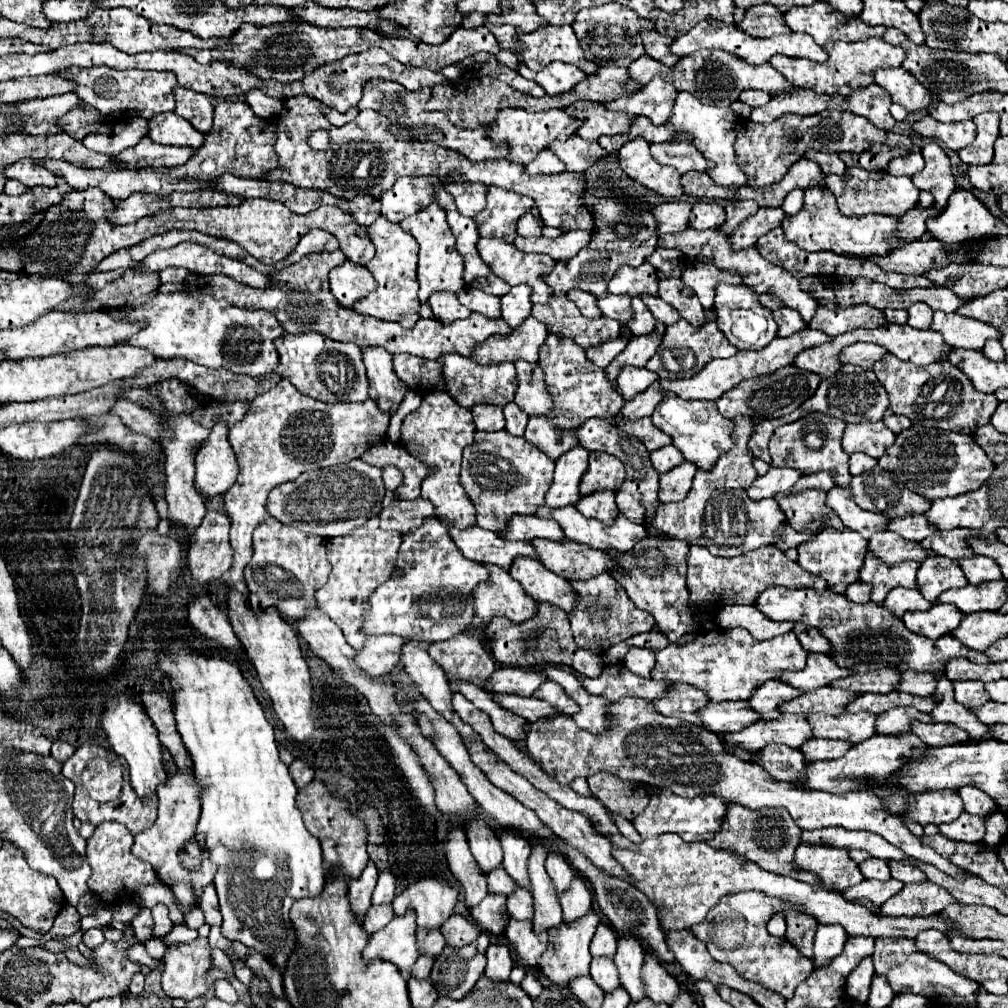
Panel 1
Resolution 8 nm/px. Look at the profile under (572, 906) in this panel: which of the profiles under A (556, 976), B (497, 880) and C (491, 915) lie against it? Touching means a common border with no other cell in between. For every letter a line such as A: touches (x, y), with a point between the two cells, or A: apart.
A: touches (577, 919)
B: apart
C: apart

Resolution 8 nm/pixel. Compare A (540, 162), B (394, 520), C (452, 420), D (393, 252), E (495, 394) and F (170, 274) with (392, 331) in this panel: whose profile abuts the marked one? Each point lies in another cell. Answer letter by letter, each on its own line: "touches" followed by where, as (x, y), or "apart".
A: apart
B: apart
C: apart
D: touches (385, 320)
E: touches (453, 353)
F: touches (176, 282)

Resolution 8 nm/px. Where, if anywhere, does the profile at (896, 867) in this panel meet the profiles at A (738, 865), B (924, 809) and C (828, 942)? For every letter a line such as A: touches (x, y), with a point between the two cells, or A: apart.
A: apart
B: apart
C: apart

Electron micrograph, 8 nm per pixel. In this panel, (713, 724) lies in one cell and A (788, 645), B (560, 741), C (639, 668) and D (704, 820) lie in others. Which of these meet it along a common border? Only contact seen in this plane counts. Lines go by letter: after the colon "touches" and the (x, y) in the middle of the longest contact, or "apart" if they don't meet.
A: touches (729, 700)
B: touches (710, 730)
C: apart
D: apart

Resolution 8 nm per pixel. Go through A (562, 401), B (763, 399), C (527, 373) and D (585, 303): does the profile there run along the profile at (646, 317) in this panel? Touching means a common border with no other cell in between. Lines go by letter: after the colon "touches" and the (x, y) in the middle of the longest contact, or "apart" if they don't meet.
A: apart
B: apart
C: apart
D: apart

